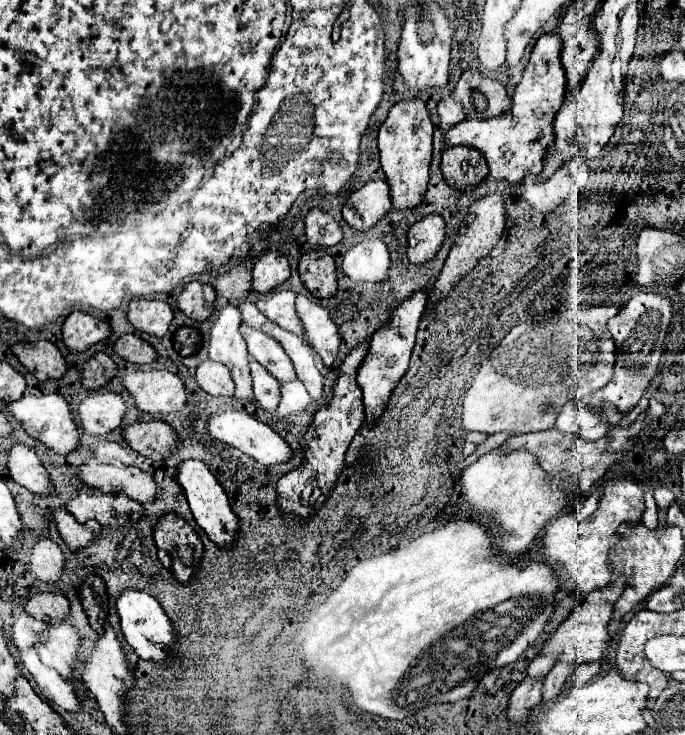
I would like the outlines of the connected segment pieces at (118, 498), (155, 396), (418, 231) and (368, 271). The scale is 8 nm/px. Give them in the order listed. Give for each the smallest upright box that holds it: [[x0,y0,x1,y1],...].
[[68,488,144,526],[122,370,188,414],[408,216,444,264],[342,238,390,284]]

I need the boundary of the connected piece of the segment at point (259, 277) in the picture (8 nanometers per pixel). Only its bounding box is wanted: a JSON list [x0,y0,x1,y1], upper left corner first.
[252,252,290,294]

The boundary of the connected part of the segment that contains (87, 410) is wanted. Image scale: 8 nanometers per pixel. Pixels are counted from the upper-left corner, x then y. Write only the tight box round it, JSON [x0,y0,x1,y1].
[78,392,126,434]

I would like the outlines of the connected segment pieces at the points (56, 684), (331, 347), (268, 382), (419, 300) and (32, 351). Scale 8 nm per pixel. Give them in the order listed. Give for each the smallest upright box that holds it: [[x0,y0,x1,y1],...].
[[20,650,82,712],[296,294,342,368],[250,360,280,414],[358,290,426,426],[12,340,66,382]]

